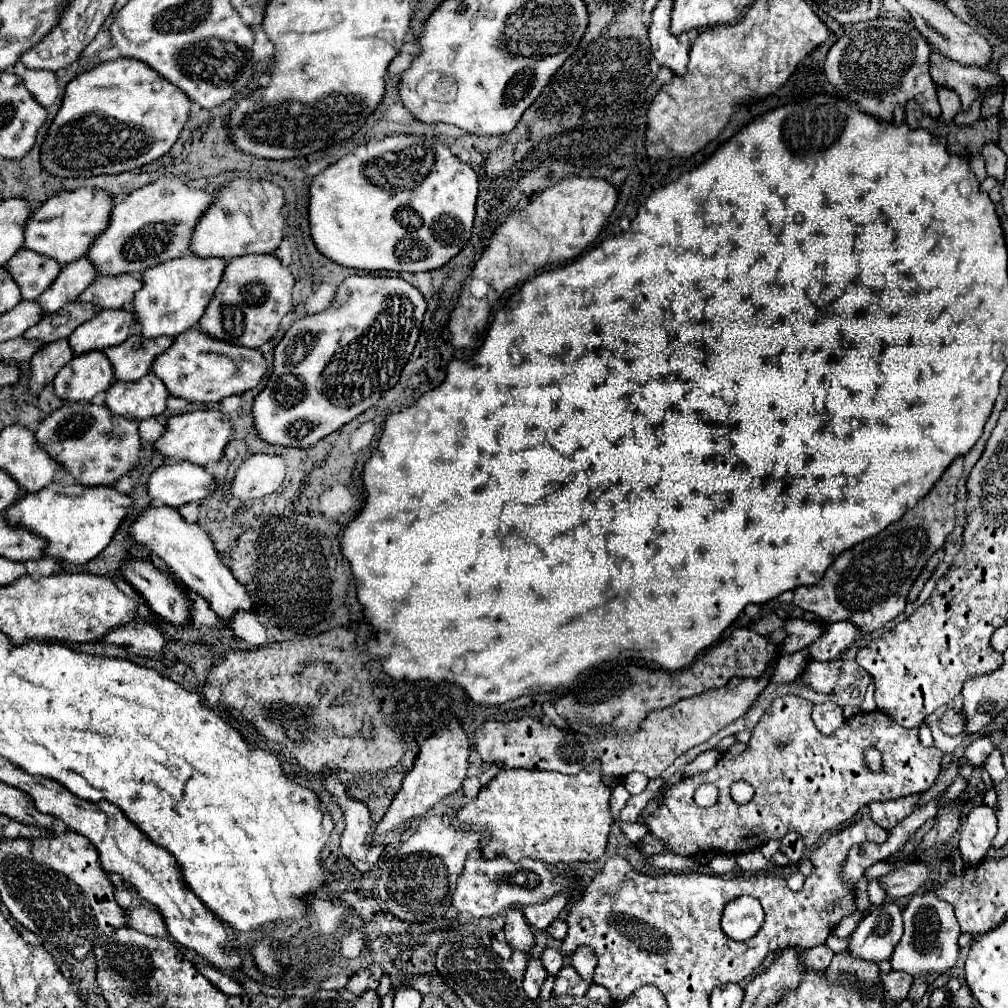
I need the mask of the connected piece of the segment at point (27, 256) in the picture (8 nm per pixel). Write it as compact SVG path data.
M21 248L5 268L17 280L23 300L37 300L61 272L61 264L57 264L57 260L29 248Z

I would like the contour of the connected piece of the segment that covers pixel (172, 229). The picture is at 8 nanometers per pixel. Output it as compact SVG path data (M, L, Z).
M161 178L153 184L137 188L113 208L109 228L93 242L87 258L103 276L127 272L141 276L151 266L185 256L189 252L193 228L205 214L205 208L213 206L213 200L217 200L217 192L191 188L183 178Z

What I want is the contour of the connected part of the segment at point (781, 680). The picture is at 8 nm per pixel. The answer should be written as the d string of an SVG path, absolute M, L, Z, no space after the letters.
M803 650L801 654L795 652L795 654L789 654L789 656L781 656L773 668L773 674L769 678L769 684L775 684L775 686L781 686L781 684L787 684L787 682L793 682L803 670L805 670L805 664L809 662L809 654Z

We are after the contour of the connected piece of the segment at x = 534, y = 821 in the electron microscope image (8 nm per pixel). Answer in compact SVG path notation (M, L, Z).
M589 768L579 774L565 776L557 772L541 770L501 770L481 792L457 812L457 820L477 832L489 832L489 842L483 848L483 858L505 856L511 862L519 862L523 856L543 860L545 864L569 864L569 862L595 862L601 858L607 846L607 836L613 824L609 810L611 788L603 784L601 770Z

